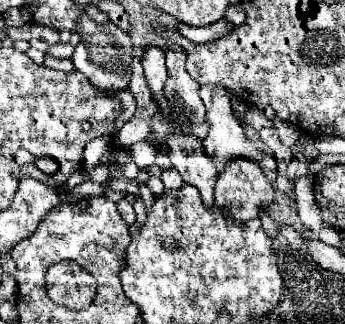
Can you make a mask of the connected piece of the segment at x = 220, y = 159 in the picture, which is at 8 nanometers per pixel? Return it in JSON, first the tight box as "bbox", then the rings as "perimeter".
{"bbox":[201,85,277,171],"perimeter":[[[203,85],[201,87],[201,99],[203,99],[205,107],[207,107],[207,123],[211,127],[209,137],[203,141],[203,149],[211,159],[215,159],[215,163],[225,165],[225,163],[229,163],[233,159],[249,159],[249,161],[259,163],[259,167],[263,171],[275,171],[277,169],[277,163],[273,161],[273,157],[269,153],[261,151],[255,143],[251,143],[245,137],[243,127],[239,125],[239,121],[231,113],[231,103],[229,103],[231,93],[225,87],[221,87],[221,85]]]}

